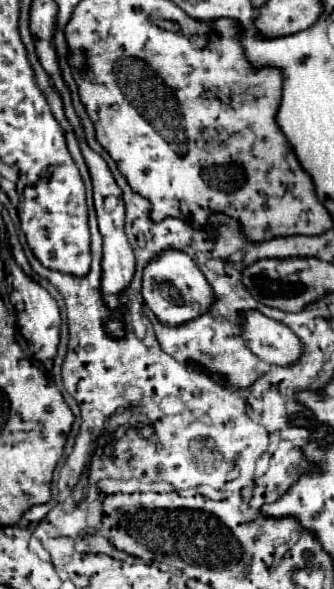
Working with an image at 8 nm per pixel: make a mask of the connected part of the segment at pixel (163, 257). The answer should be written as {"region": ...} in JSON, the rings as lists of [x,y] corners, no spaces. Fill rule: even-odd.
{"region":[[[165,249],[155,259],[151,259],[143,269],[143,299],[147,307],[157,315],[165,325],[181,325],[187,323],[201,313],[205,313],[211,305],[211,287],[207,279],[193,263],[193,259],[177,249]]]}

